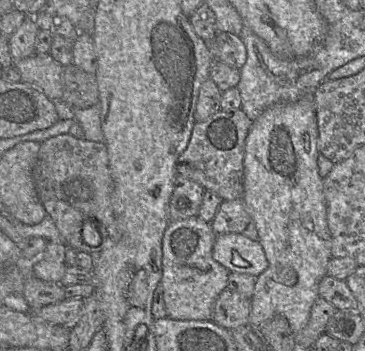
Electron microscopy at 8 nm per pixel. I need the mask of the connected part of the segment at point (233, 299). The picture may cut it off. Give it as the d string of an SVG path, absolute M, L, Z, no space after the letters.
M226 288L214 303L212 320L219 326L232 330L248 325L250 309L250 298Z

